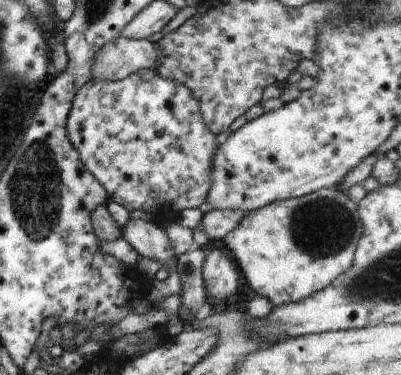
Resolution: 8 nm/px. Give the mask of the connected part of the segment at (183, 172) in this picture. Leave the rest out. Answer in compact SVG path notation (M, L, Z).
M137 73L121 81L107 81L107 79L97 81L92 78L82 89L79 89L78 95L73 99L67 122L69 140L81 157L83 166L101 183L108 194L109 201L125 207L128 213L143 210L147 214L155 215L157 212L163 213L168 209L171 209L171 213L181 213L188 208L199 208L207 200L212 183L212 162L221 144L217 142L217 135L211 132L210 127L202 119L200 102L194 98L194 93L186 84L173 81L173 79L163 79L157 74L151 81L141 79Z

